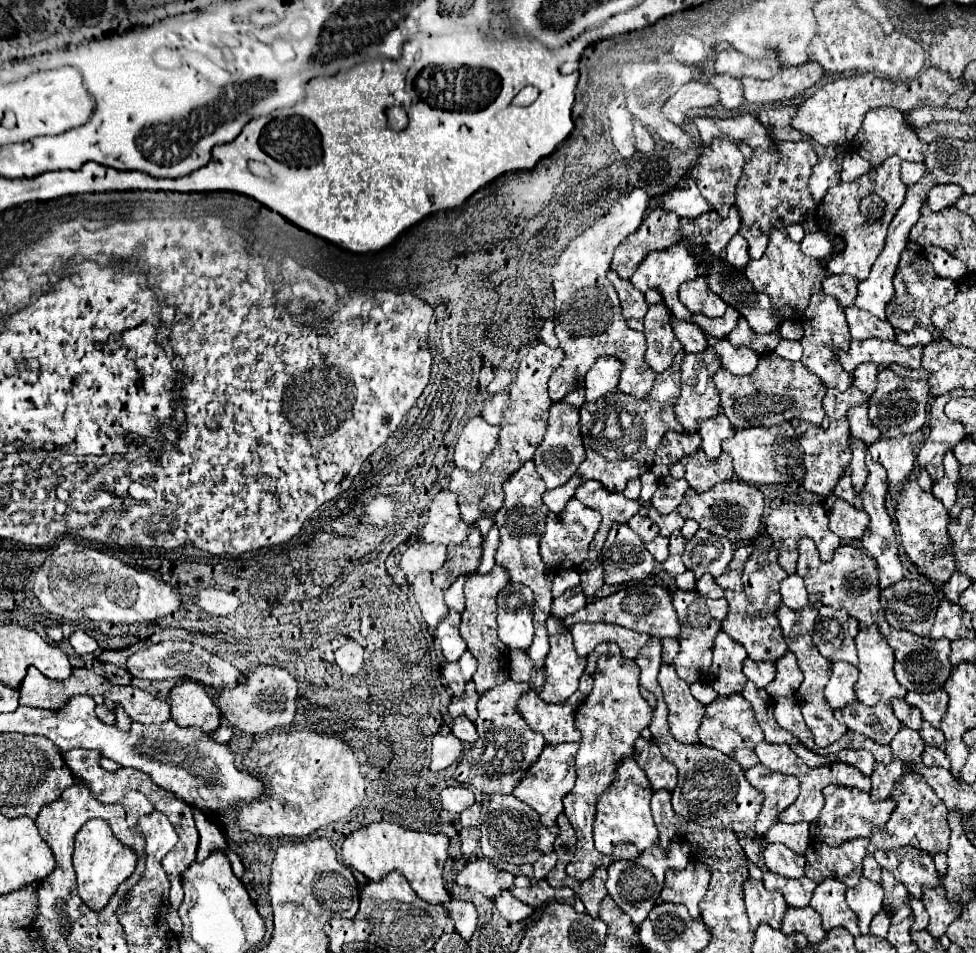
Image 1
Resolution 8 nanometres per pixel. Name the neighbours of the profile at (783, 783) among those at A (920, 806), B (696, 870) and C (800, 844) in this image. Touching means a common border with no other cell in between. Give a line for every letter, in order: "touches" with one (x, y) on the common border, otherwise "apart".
A: apart
B: apart
C: touches (769, 827)

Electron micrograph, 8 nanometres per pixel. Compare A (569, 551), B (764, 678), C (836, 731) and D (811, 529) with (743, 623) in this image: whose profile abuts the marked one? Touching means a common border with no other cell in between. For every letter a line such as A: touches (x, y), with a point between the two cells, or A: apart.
A: apart
B: touches (760, 660)
C: touches (781, 627)
D: touches (778, 561)

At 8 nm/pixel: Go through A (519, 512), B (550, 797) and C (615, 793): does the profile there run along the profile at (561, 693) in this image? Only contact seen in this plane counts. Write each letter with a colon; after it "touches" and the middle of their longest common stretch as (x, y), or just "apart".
A: touches (547, 639)
B: apart
C: apart

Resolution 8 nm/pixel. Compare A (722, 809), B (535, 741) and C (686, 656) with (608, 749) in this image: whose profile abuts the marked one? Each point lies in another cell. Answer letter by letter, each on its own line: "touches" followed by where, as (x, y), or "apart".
A: touches (639, 671)
B: apart
C: apart

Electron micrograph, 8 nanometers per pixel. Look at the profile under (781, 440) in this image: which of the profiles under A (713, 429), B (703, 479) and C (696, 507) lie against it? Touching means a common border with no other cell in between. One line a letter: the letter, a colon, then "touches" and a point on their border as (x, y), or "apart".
A: touches (724, 441)
B: touches (730, 457)
C: touches (749, 483)

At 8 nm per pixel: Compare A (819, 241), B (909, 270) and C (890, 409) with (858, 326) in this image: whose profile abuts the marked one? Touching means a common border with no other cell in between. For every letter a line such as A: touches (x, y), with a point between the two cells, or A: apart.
A: apart
B: touches (891, 324)
C: apart

